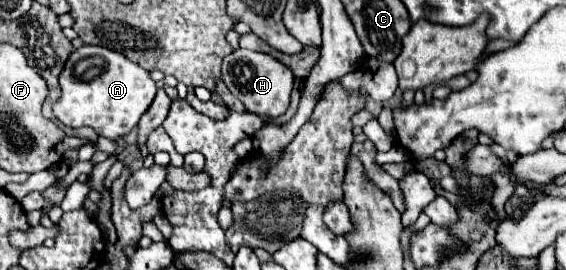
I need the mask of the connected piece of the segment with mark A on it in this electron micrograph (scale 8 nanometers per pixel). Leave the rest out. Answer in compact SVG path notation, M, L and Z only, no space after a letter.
M81 46L73 50L59 74L59 86L61 96L53 104L57 120L69 128L91 126L105 138L127 136L137 126L143 112L151 106L157 90L149 72L103 46Z

